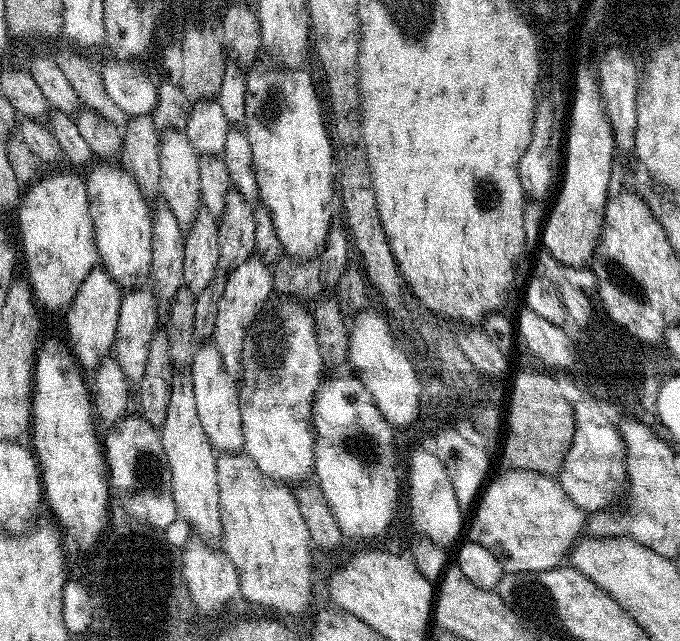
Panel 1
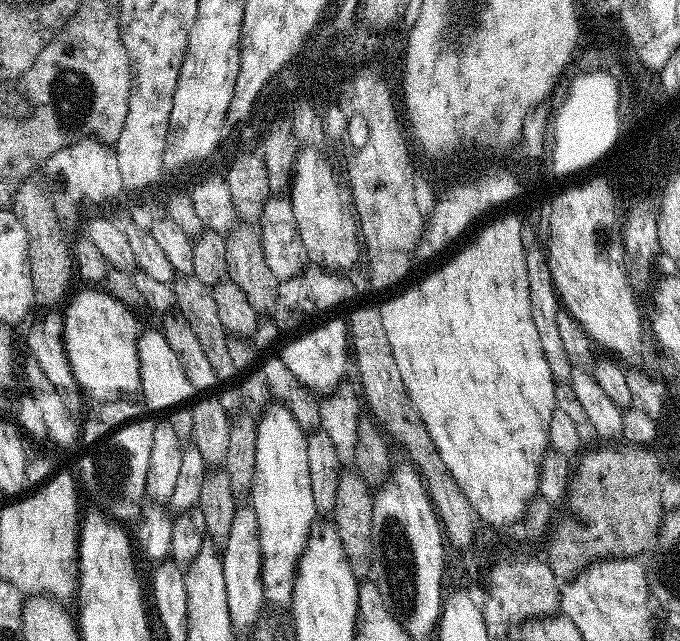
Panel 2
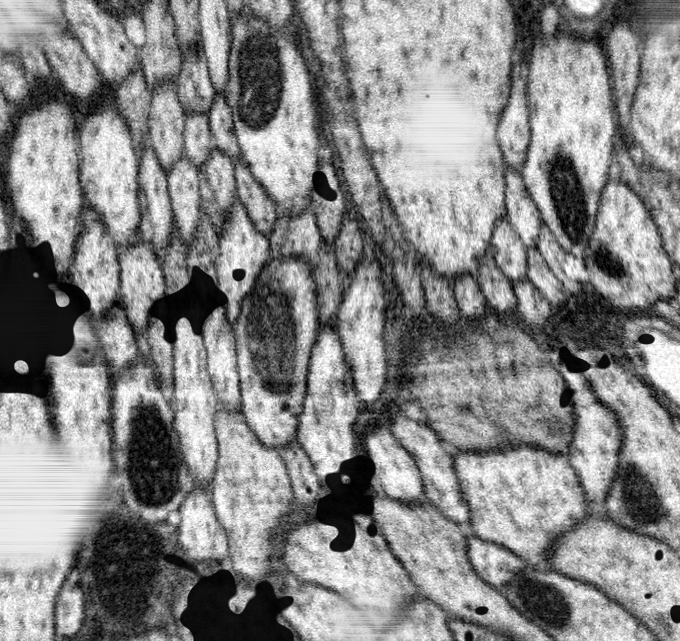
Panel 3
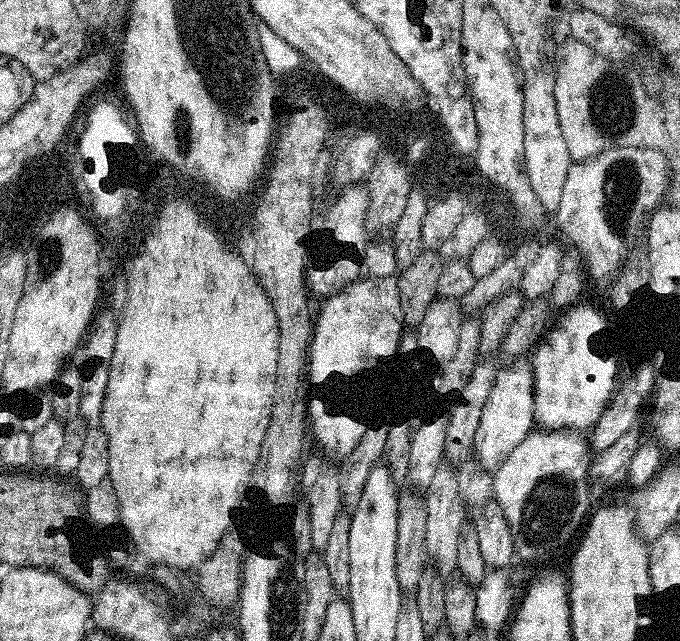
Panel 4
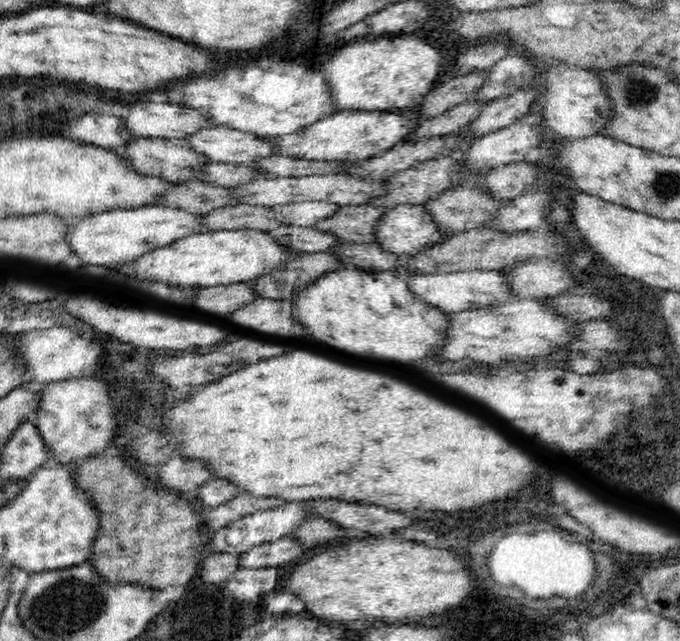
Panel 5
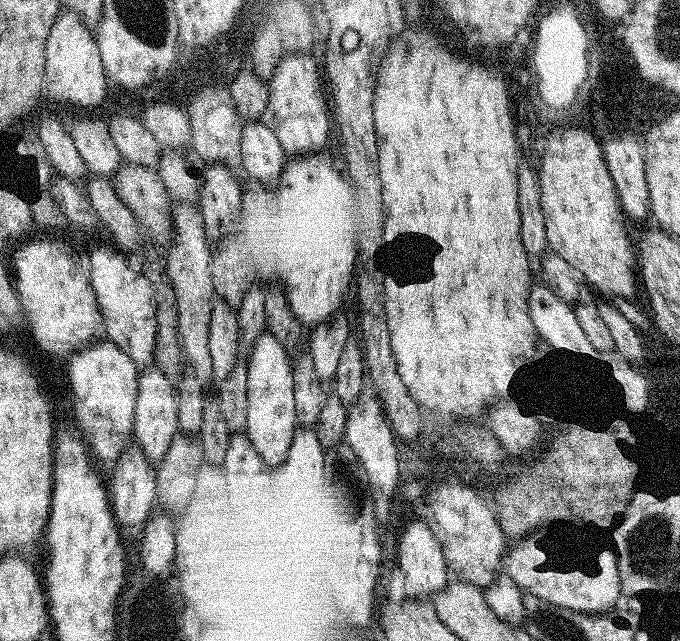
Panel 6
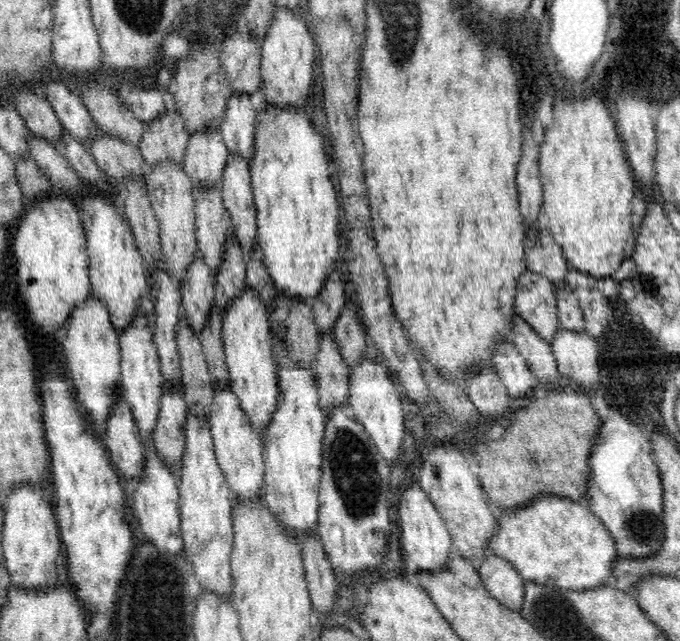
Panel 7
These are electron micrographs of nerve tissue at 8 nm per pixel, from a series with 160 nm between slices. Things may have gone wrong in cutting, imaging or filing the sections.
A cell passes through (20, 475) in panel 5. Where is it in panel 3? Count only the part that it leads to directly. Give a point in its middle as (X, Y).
(495, 564)

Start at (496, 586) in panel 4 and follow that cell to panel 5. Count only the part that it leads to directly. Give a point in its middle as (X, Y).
(173, 122)

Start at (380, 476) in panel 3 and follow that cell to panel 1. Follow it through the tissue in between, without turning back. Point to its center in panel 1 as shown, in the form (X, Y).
(433, 497)

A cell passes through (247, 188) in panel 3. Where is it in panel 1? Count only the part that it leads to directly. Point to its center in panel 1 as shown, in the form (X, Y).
(267, 243)

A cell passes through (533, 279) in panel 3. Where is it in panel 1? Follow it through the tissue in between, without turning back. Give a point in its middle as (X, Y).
(545, 300)

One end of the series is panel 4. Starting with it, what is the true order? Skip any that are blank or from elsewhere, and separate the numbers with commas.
4, 2, 5, 6, 7, 1, 3

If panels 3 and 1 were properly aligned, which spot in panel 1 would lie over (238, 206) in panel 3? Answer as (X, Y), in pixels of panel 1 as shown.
(245, 211)

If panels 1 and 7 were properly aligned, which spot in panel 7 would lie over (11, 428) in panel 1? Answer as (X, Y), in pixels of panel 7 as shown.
(13, 427)

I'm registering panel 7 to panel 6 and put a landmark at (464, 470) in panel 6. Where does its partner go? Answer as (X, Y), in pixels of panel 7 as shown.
(478, 473)

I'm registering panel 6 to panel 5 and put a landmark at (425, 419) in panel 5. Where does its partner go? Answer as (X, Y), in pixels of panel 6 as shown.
(454, 212)

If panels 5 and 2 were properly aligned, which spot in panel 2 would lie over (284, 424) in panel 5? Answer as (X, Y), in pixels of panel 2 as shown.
(461, 346)

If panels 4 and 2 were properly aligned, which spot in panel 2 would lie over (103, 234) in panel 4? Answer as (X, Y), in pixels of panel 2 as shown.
(554, 223)

